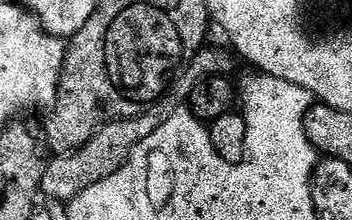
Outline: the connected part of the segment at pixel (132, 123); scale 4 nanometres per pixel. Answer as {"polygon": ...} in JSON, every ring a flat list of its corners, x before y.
{"polygon":[[139,115,121,121,110,121,94,134,91,141,81,145,73,153,55,156,44,171,41,192,45,196,47,193,54,201,69,203,74,197,79,197,84,191,88,191,88,187,108,179,108,175,116,175,116,171,124,167,124,163,130,157,130,152,158,129,159,118,146,116]]}

